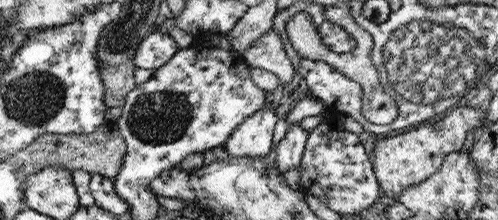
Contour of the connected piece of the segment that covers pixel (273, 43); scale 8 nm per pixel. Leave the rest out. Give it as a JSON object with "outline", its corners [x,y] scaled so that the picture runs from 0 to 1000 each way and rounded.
{"outline":[[[544,127],[488,245],[504,309],[526,309],[560,350],[570,391],[592,345],[584,268],[576,255],[570,200],[556,136]]]}

